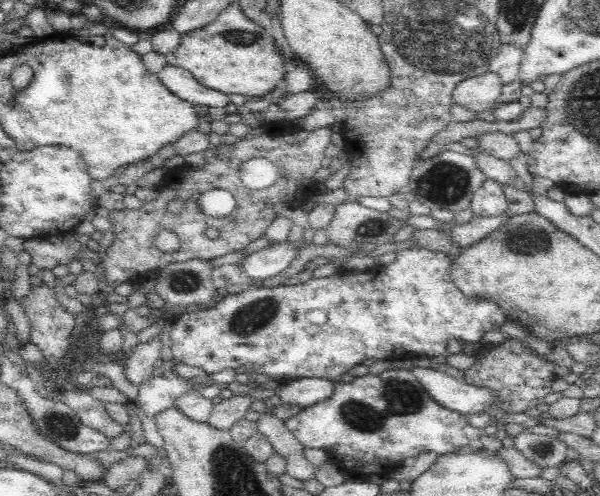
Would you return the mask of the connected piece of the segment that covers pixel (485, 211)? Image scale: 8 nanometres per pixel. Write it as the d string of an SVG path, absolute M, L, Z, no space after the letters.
M486 177L484 183L473 193L470 207L474 215L492 216L507 212L507 197L494 178Z

